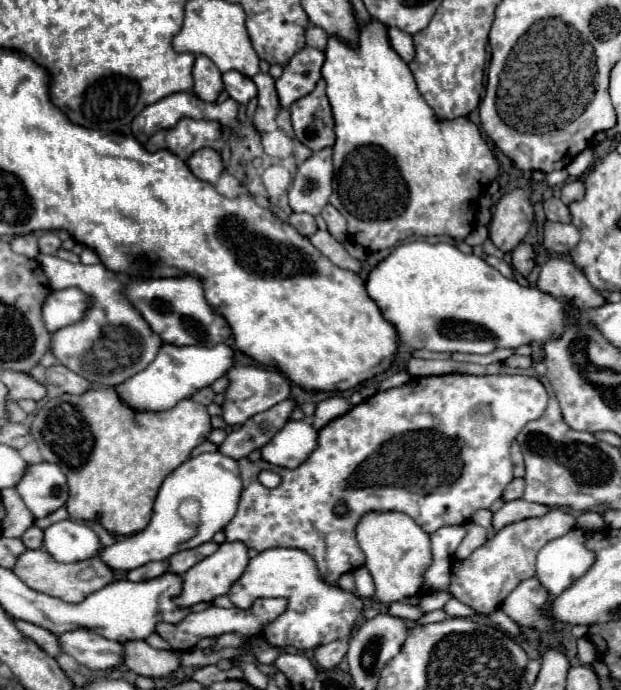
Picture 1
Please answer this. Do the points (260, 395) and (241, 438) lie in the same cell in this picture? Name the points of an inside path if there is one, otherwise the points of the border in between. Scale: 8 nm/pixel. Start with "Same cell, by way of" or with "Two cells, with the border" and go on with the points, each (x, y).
Two cells, with the border (240, 426), (248, 421), (250, 417), (263, 413), (291, 397)

